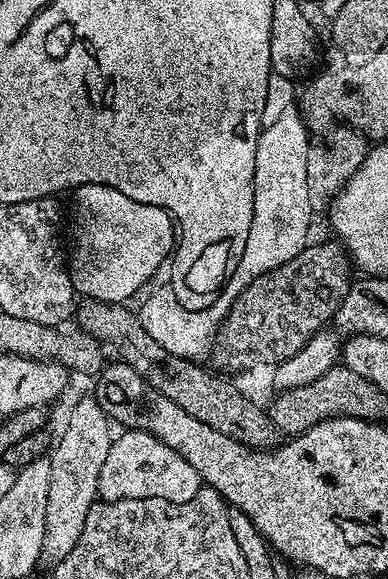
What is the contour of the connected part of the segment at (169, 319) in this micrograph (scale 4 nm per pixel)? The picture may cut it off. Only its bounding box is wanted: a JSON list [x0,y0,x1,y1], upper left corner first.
[137,110,313,361]

